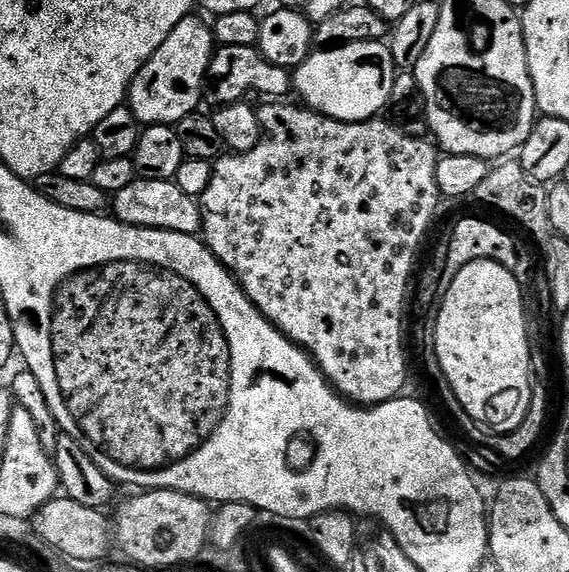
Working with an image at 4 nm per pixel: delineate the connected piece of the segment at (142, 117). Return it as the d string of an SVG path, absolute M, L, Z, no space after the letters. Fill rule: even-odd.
M196 16L179 20L179 24L175 24L171 36L167 36L167 40L163 40L163 44L159 44L159 48L153 53L151 60L147 60L145 67L134 76L133 83L129 86L127 105L133 115L137 117L138 122L145 126L173 126L182 122L187 115L194 113L200 107L197 105L202 105L203 102L214 49L215 39L208 21L205 23L203 19L196 18Z

